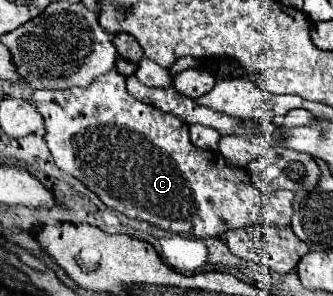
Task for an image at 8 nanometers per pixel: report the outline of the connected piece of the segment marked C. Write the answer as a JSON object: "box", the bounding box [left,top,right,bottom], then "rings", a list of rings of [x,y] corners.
{"box":[28,72,294,238],"rings":[[[116,72],[104,74],[86,90],[34,90],[28,98],[42,114],[46,124],[44,140],[54,156],[56,166],[78,178],[92,190],[108,208],[154,224],[166,232],[188,234],[196,238],[216,238],[240,226],[290,226],[294,194],[290,190],[260,192],[252,186],[246,170],[234,170],[226,164],[220,152],[196,148],[188,138],[188,124],[178,116],[156,110],[132,98],[126,90],[126,80]]]}

